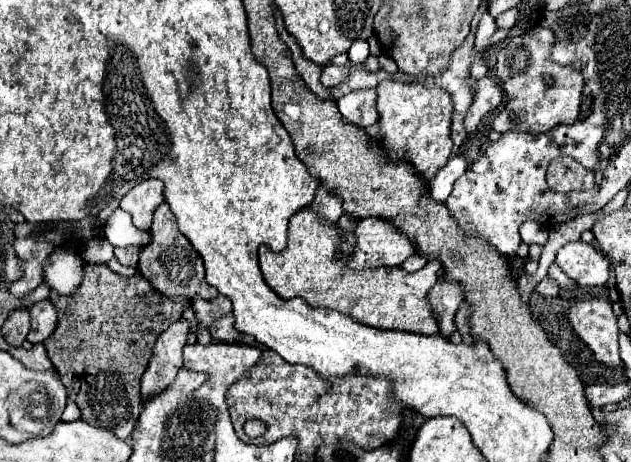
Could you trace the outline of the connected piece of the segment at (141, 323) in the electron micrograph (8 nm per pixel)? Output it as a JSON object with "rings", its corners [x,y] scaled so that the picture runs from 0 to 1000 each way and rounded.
{"rings":[[[136,571],[133,606],[124,632],[117,641],[95,641],[79,632],[79,649],[92,667],[92,710],[70,740],[70,749],[76,775],[86,784],[86,797],[95,805],[95,823],[108,848],[108,861],[124,874],[130,909],[146,922],[174,931],[187,948],[200,952],[209,939],[212,913],[225,887],[222,818],[235,797],[244,745],[257,714],[263,714],[276,693],[288,688],[288,675],[301,662],[301,649],[260,641],[225,593],[200,602],[177,589],[168,571]]]}

